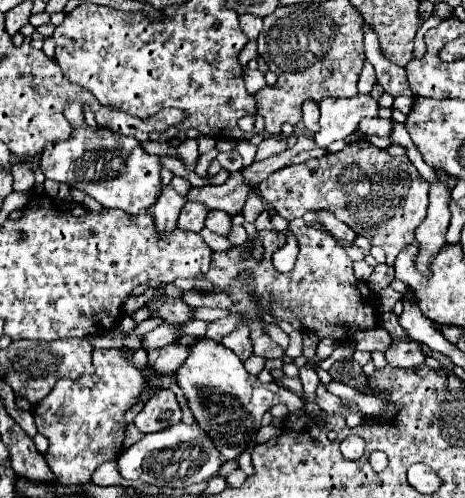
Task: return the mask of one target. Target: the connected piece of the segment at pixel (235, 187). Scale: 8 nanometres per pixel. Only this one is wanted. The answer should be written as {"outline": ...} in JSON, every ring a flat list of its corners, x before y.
{"outline":[[230,175,224,185,192,187,186,195,186,201,198,201,210,209,222,209,230,215,236,215,242,213,242,205,250,189,250,185,242,185,242,175]]}

